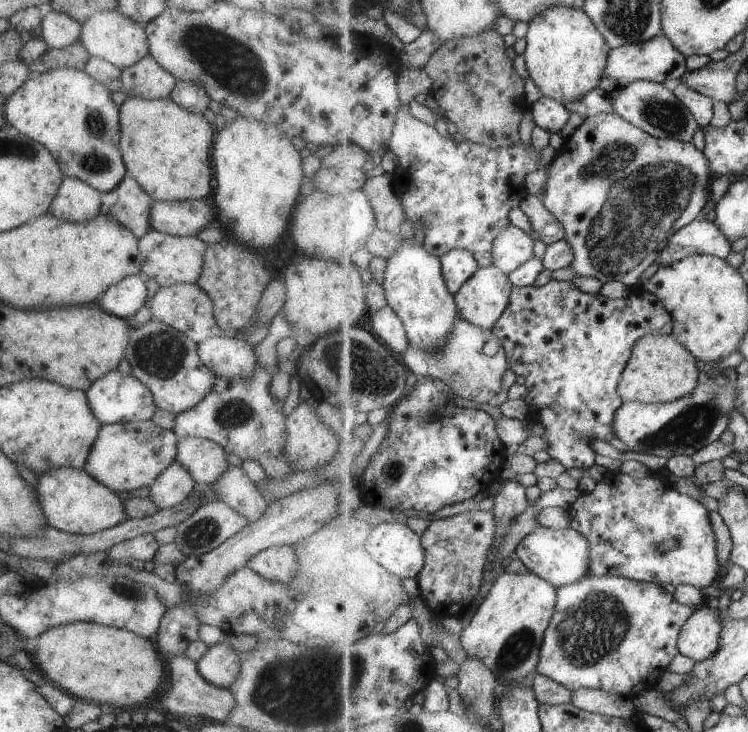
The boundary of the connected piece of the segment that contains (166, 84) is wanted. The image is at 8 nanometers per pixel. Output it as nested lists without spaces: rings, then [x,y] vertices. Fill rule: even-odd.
[[[150,54],[122,69],[119,79],[126,96],[141,99],[165,98],[177,82]]]

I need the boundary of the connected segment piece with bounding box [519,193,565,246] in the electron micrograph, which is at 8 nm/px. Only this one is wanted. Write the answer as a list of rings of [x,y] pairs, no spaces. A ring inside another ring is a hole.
[[[526,194],[519,208],[525,213],[539,239],[548,246],[565,238],[565,228],[539,196]]]

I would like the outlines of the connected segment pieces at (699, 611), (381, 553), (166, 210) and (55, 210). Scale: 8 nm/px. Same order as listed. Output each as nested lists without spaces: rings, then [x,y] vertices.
[[[706,604],[696,608],[693,616],[681,630],[680,639],[678,640],[680,654],[693,659],[695,662],[707,660],[715,652],[720,651],[722,628],[721,618],[719,618],[719,614],[715,612],[715,609],[708,608]]]
[[[391,518],[375,522],[367,540],[367,552],[380,566],[401,579],[417,580],[425,567],[422,536],[406,524],[394,523]]]
[[[191,199],[184,201],[151,201],[149,207],[148,223],[151,229],[163,234],[173,236],[195,236],[203,227],[213,224],[215,211],[205,204],[204,199]]]
[[[62,176],[48,212],[68,223],[80,223],[100,214],[100,192],[83,181]]]

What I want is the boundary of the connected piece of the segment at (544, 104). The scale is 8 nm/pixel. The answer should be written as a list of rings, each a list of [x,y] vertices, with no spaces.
[[[544,95],[531,105],[530,110],[536,126],[551,135],[561,131],[571,118],[571,112],[563,103]]]

